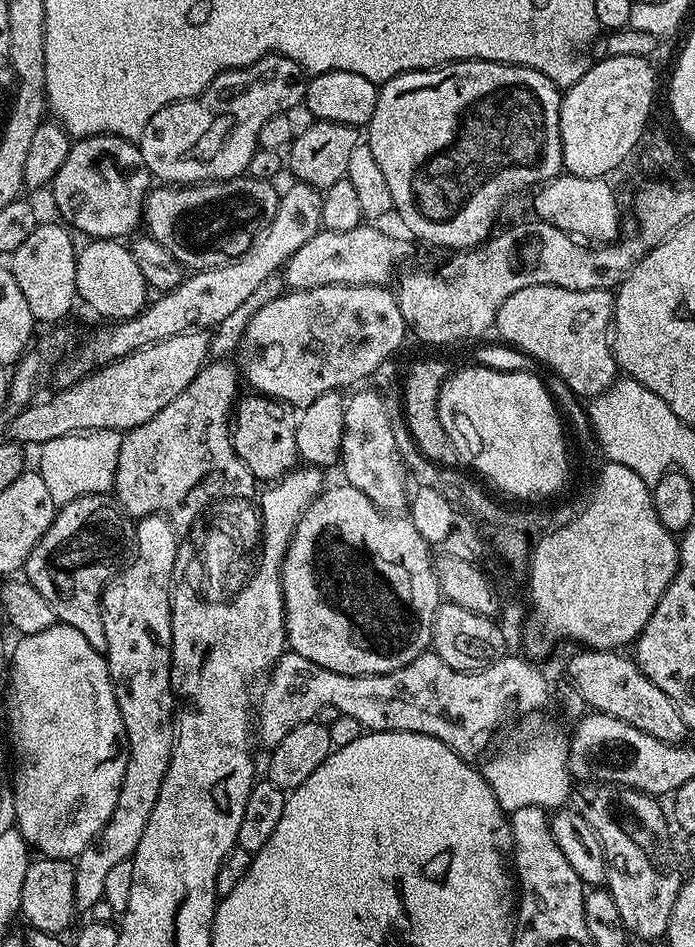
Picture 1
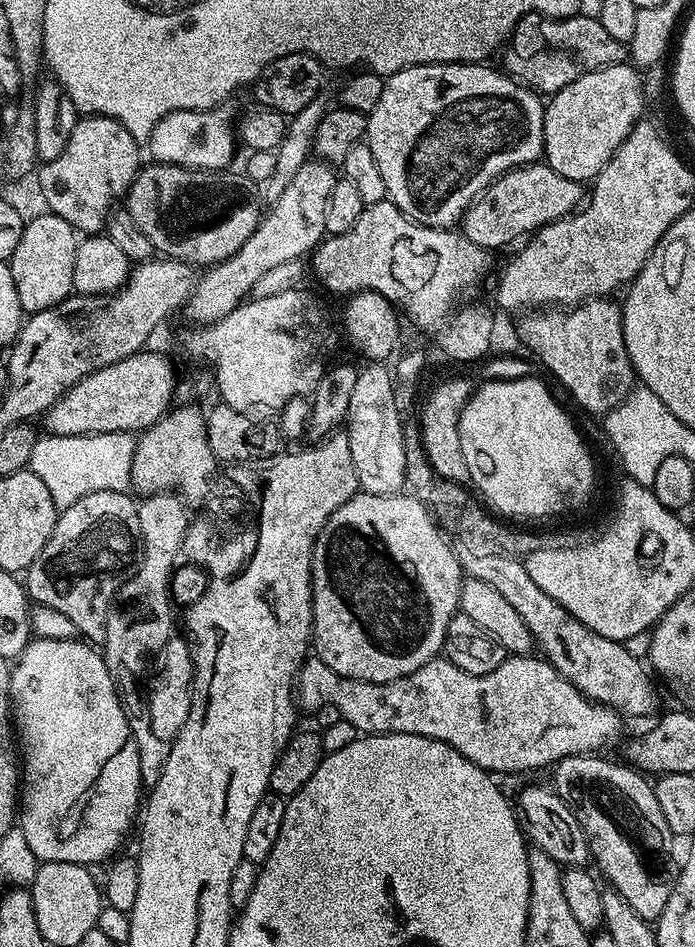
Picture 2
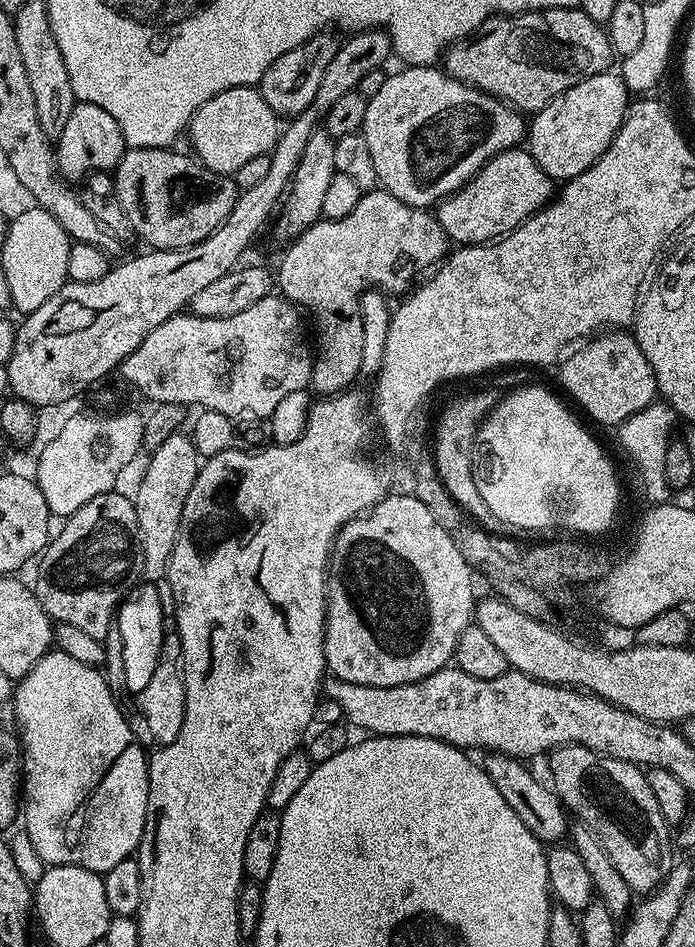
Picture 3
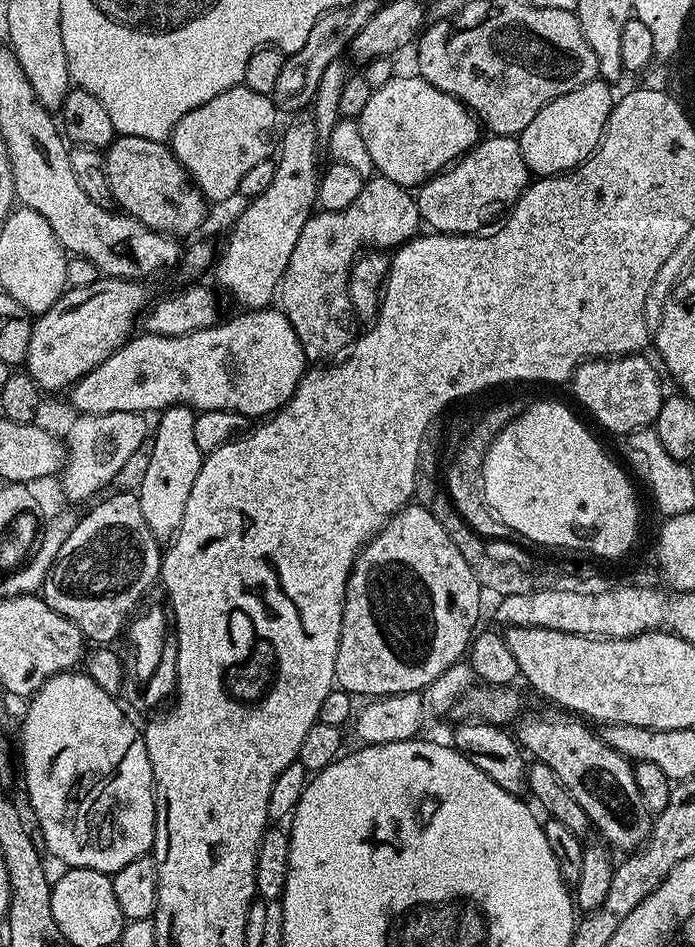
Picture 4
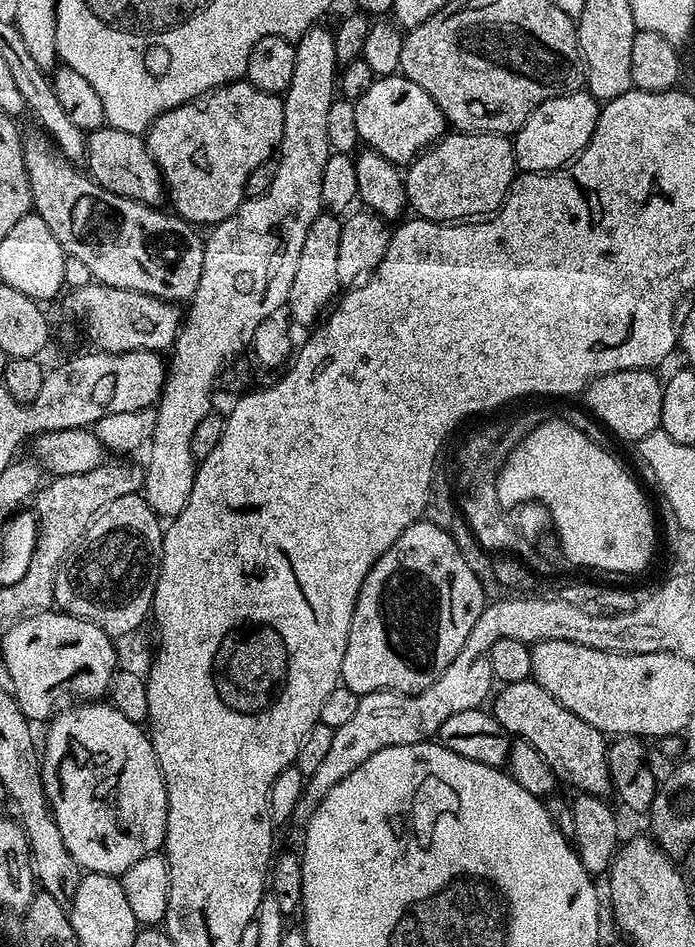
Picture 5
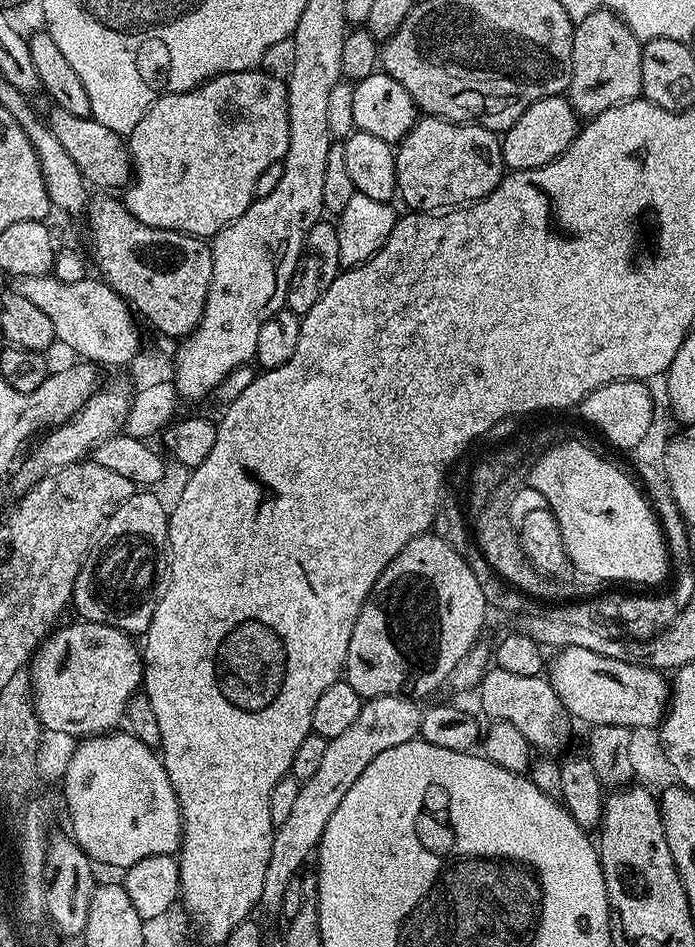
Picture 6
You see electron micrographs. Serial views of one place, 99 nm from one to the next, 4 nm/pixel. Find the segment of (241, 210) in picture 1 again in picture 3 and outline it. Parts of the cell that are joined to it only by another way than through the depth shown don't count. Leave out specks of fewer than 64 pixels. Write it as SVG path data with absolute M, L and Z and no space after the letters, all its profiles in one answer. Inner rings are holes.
M171 147L128 148L114 169L114 191L118 202L122 202L122 210L126 210L127 217L133 222L135 235L144 239L148 243L145 245L152 250L186 248L202 242L223 226L230 210L236 205L238 189L232 176L209 172L187 151L172 151L176 150Z

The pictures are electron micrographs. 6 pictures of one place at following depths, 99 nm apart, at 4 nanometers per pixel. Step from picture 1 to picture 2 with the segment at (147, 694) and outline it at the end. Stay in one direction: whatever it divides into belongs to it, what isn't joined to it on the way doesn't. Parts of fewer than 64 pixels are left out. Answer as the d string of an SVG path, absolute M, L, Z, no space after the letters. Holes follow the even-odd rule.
M157 492L155 495L143 497L137 503L136 513L138 514L138 526L140 535L138 537L138 567L128 577L122 589L122 596L132 600L129 608L113 607L108 613L108 625L102 645L102 655L106 666L110 670L110 678L116 687L116 693L120 695L120 705L128 719L128 725L132 736L136 739L136 749L140 751L140 783L144 786L151 786L158 782L158 774L168 757L169 742L160 741L151 733L150 722L145 711L145 697L142 695L142 684L140 679L144 676L144 663L153 654L160 651L160 647L173 635L172 629L172 608L168 605L170 600L170 581L174 576L174 565L176 564L176 553L180 551L180 543L184 537L186 527L186 508L181 497L176 494Z

